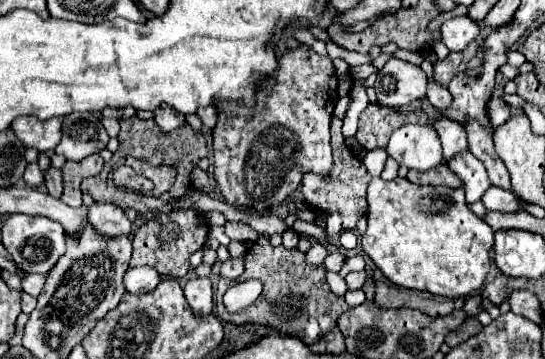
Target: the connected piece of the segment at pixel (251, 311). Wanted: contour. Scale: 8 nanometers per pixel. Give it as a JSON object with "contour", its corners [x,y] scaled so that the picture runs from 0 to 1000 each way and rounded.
{"contour":[[[475,660],[464,688],[450,710],[450,760],[439,772],[439,783],[472,772],[483,788],[483,816],[472,827],[472,838],[439,866],[439,872],[420,872],[409,850],[409,816],[420,799],[420,777],[402,783],[398,799],[398,872],[406,889],[424,894],[431,905],[446,900],[475,900],[486,911],[497,911],[501,922],[516,933],[534,933],[534,939],[560,939],[560,905],[567,883],[585,883],[604,866],[607,889],[618,889],[626,872],[640,861],[629,827],[618,827],[604,811],[600,783],[596,783],[596,744],[593,738],[571,738],[560,727],[560,705],[549,694],[523,694],[523,688],[497,688],[490,660]]]}

